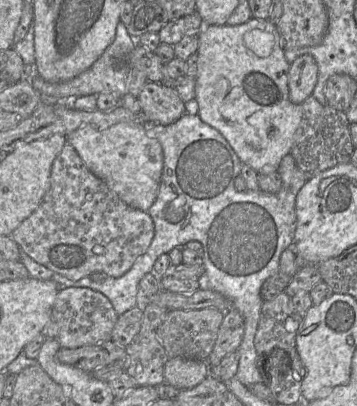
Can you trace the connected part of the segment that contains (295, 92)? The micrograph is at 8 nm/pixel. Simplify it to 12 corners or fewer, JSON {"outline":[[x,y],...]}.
{"outline":[[299,56],[288,72],[289,100],[302,104],[314,90],[318,66]]}

